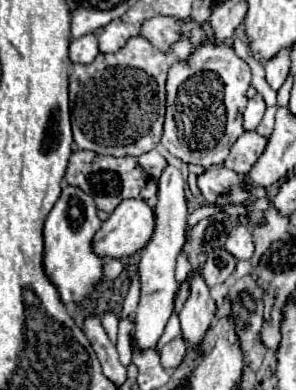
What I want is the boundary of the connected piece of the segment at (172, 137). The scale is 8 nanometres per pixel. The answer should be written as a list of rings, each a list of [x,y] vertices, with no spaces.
[[[154,16],[142,24],[140,36],[146,38],[152,46],[158,50],[170,50],[174,42],[186,38],[194,42],[194,54],[190,58],[184,58],[182,62],[176,62],[168,70],[166,78],[166,120],[164,120],[164,134],[160,138],[160,144],[166,148],[166,152],[186,164],[200,164],[204,168],[220,166],[226,160],[226,154],[230,152],[230,146],[244,134],[242,130],[242,110],[246,108],[246,90],[250,86],[250,68],[244,60],[240,60],[232,46],[226,44],[210,44],[204,28],[200,22],[194,20],[180,20],[170,16]]]

